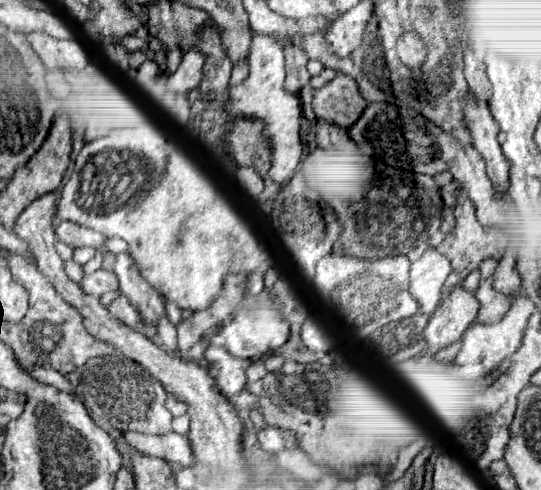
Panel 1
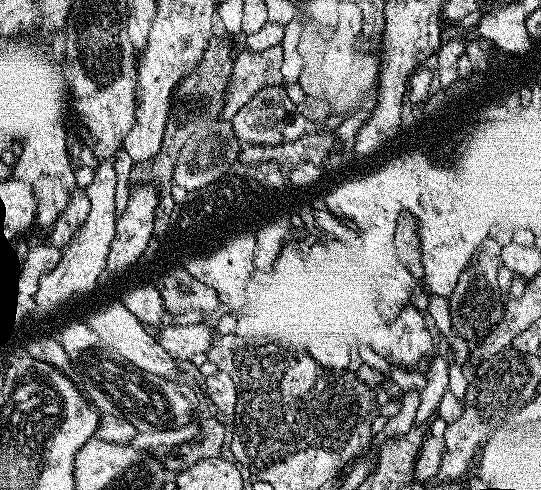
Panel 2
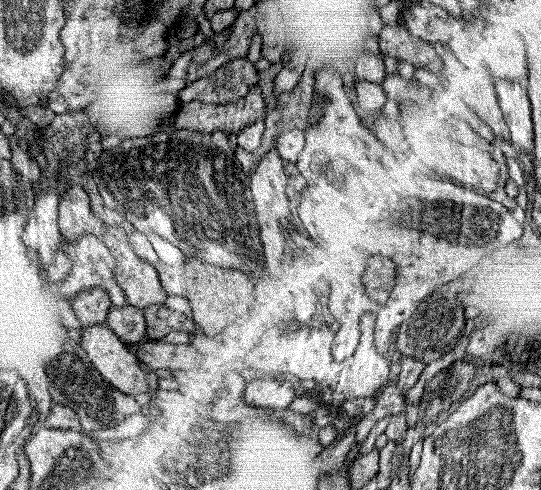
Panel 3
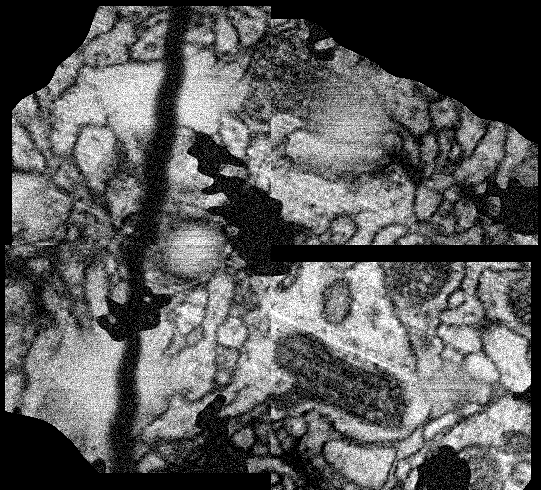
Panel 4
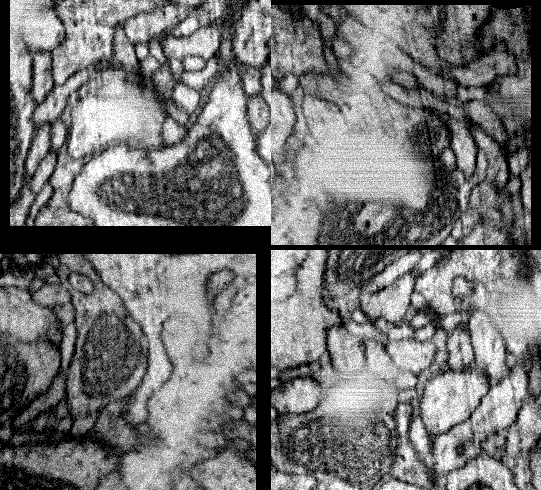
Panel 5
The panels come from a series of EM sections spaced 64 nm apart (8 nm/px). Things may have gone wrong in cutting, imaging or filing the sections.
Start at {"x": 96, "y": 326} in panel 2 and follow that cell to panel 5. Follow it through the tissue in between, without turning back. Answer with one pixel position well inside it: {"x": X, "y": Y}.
{"x": 451, "y": 398}

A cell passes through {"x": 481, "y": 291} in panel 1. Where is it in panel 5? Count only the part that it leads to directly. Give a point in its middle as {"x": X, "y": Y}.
{"x": 490, "y": 349}

